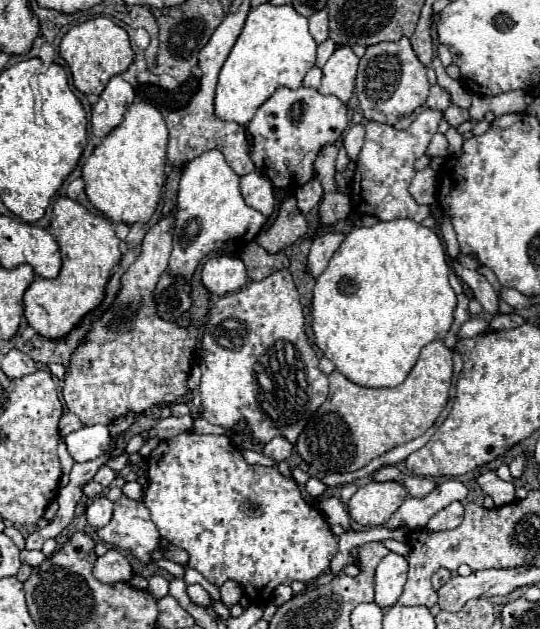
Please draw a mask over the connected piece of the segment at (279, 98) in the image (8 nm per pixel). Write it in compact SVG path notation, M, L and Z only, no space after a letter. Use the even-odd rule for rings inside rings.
M300 86L296 90L278 88L256 110L254 118L248 124L248 134L252 136L250 158L252 158L254 166L256 166L256 170L266 174L276 188L286 188L286 186L292 186L292 184L296 184L296 186L306 184L310 178L314 178L314 160L316 160L320 148L326 146L326 144L336 144L340 140L344 128L348 126L346 112L348 112L348 108L346 108L344 102L340 102L334 96L322 96L314 88L306 88L306 86Z

